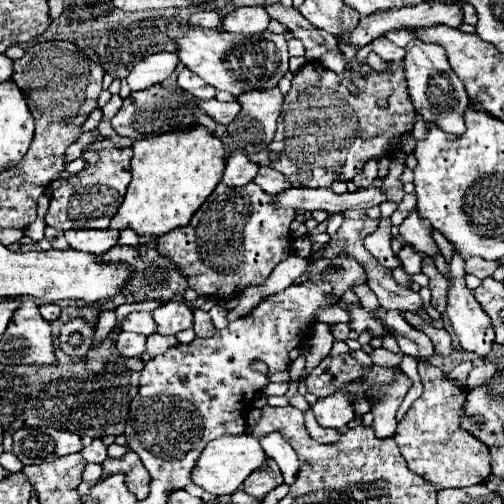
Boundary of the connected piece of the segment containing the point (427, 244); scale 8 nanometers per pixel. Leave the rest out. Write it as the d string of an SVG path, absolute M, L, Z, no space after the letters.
M418 209L408 213L408 217L398 227L398 231L400 231L400 237L404 239L404 243L414 247L418 253L426 253L430 257L434 257L438 253L438 247L434 245L434 241L430 237L432 225L424 217L420 217Z

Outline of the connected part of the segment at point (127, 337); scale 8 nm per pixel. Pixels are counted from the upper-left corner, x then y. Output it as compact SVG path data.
M120 333L116 341L116 349L122 357L140 357L146 349L146 337L138 333Z

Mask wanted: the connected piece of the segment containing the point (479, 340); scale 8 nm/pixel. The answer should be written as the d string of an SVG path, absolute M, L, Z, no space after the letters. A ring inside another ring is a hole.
M452 251L450 261L446 263L448 267L448 309L446 315L452 321L454 333L460 339L462 349L466 351L474 351L480 357L484 357L486 353L490 353L492 345L494 345L494 329L490 323L490 317L484 313L484 309L480 309L480 303L474 299L472 291L466 287L466 271L464 271L464 259L458 257L458 251Z

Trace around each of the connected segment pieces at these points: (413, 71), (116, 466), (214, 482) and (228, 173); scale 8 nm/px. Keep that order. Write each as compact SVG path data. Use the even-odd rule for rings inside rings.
M414 37L406 45L404 75L406 75L406 81L408 81L408 95L414 103L414 107L422 113L424 121L436 123L440 129L446 129L446 133L462 135L464 129L466 129L462 113L470 105L470 99L464 91L462 81L458 79L458 75L452 73L446 51L436 43L424 43L424 41Z
M126 451L126 455L122 455L120 459L106 459L102 463L104 473L100 479L106 479L114 473L124 473L126 477L126 485L128 489L138 497L138 499L146 499L148 497L148 489L150 489L150 475L146 473L146 467L142 465L140 457L134 451Z
M240 433L240 435L222 435L214 441L210 441L210 445L206 445L206 449L202 451L194 471L192 471L192 481L196 485L200 485L204 491L214 493L214 495L232 495L244 481L246 477L256 471L256 469L264 469L268 465L268 457L260 447L260 441L254 433Z
M234 151L226 161L222 183L230 187L242 187L250 183L256 177L256 173L258 173L258 165L252 163L244 153Z

